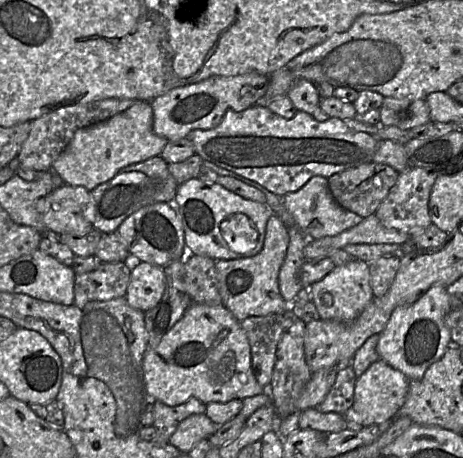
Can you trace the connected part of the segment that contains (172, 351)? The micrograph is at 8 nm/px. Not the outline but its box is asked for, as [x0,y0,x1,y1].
[143,302,269,406]

